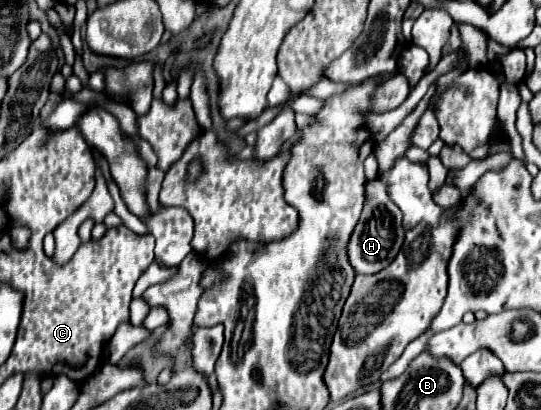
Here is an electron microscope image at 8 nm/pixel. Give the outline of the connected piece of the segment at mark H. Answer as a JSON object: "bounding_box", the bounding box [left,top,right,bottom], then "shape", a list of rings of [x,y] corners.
{"bounding_box":[349,179,403,273],"shape":[[[375,179],[369,181],[365,187],[365,207],[361,211],[361,219],[357,221],[357,227],[353,229],[353,235],[349,237],[349,263],[357,273],[377,273],[383,267],[387,267],[395,255],[399,253],[403,245],[403,227],[401,227],[401,211],[399,207],[389,199],[387,187],[383,181]]]}

